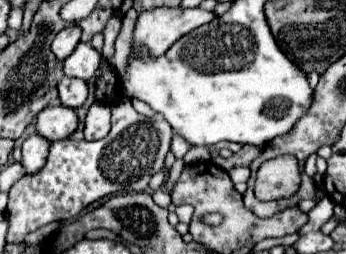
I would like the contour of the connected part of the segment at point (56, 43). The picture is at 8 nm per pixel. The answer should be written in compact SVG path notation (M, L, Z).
M70 25L70 27L62 29L62 31L54 37L50 49L52 49L52 53L56 55L58 61L64 61L64 59L74 51L74 47L76 47L78 43L80 43L80 27Z

